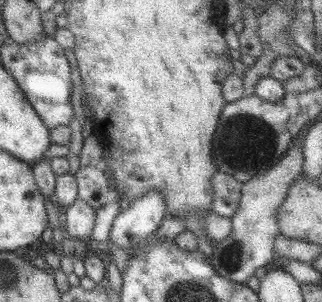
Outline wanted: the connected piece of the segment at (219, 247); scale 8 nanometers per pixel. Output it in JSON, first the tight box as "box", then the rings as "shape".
{"box":[208,136,304,284],"shape":[[[295,136],[281,160],[273,164],[265,174],[241,184],[241,197],[236,214],[229,218],[231,232],[223,240],[214,243],[214,252],[208,258],[219,276],[245,284],[255,270],[265,267],[274,258],[273,239],[280,234],[274,215],[277,206],[284,200],[289,185],[302,170],[304,160],[301,139],[300,136]]]}

